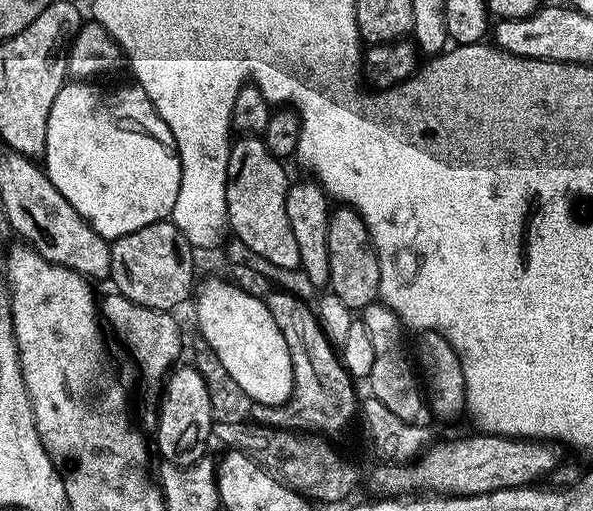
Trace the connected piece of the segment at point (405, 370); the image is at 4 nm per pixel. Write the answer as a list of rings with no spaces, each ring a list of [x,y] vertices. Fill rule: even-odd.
[[[374,303],[363,310],[363,320],[367,335],[371,335],[371,343],[375,346],[375,364],[371,366],[371,375],[367,379],[367,385],[373,388],[370,389],[371,396],[385,404],[396,417],[403,419],[403,423],[428,426],[431,413],[427,408],[427,397],[422,382],[417,382],[419,373],[411,360],[410,350],[409,353],[405,350],[406,330],[401,318],[384,303]]]

